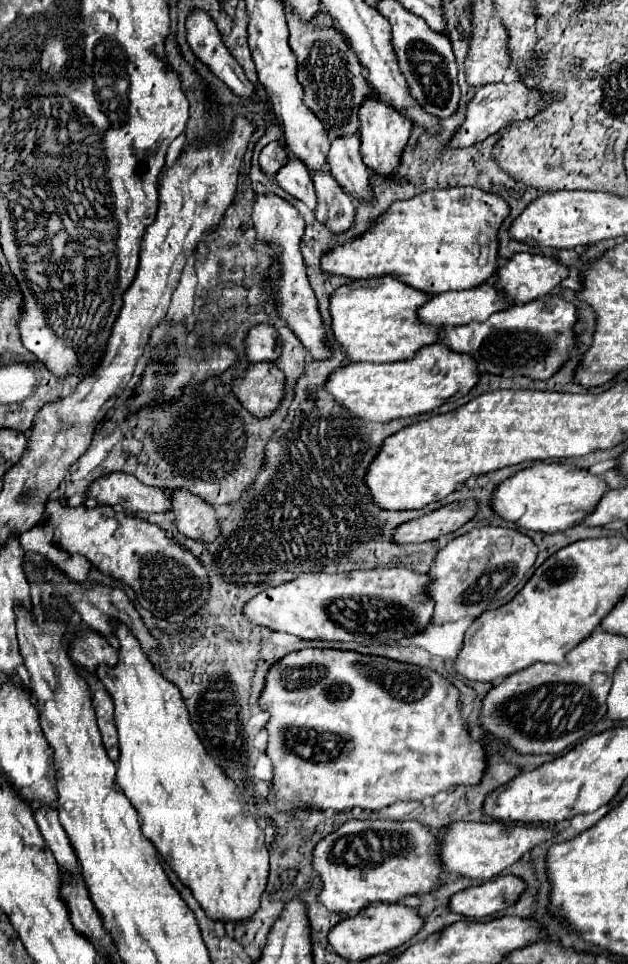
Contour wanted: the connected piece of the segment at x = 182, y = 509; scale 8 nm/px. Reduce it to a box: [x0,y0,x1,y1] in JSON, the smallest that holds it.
[167,488,219,542]

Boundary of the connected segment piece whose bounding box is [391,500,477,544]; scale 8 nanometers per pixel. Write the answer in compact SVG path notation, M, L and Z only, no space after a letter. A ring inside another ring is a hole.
M461 500L461 502L447 504L421 518L403 522L399 528L395 528L391 540L395 540L397 544L435 540L443 534L449 534L461 528L467 520L473 518L475 510L477 510L475 500Z

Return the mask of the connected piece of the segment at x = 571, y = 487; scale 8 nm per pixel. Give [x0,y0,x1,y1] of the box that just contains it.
[489,462,605,534]

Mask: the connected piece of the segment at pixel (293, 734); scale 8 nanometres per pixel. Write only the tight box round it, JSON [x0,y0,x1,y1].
[257,648,485,812]

